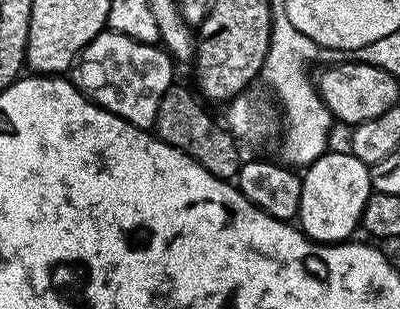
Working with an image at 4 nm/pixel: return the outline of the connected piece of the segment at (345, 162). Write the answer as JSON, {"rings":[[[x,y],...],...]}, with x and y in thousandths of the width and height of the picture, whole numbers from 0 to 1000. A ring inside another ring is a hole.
{"rings":[[[820,485],[773,540],[755,566],[753,660],[743,709],[750,744],[783,783],[823,786],[870,780],[905,715],[905,689],[920,638],[930,628],[925,540],[875,498],[875,489],[835,492]]]}

